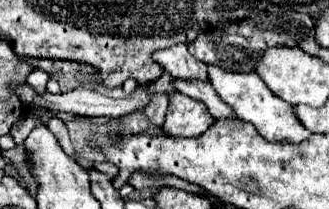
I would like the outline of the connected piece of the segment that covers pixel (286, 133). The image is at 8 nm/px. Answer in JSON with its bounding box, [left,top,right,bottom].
[209,65,313,143]

